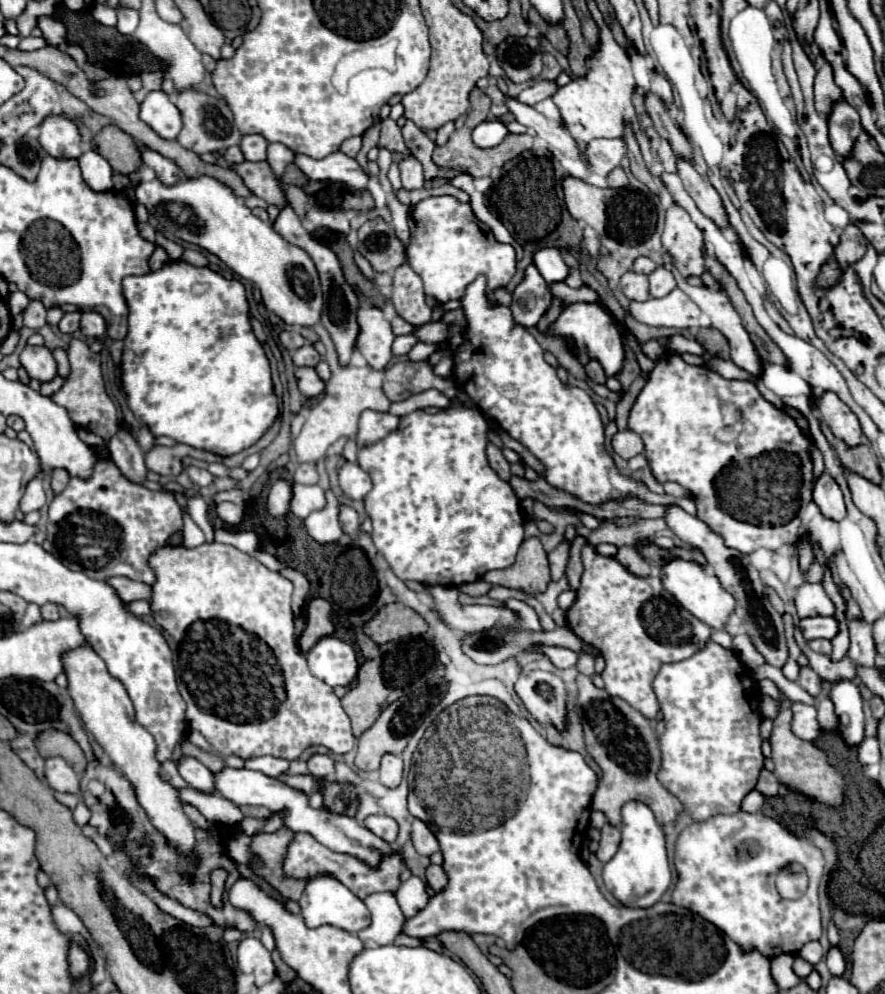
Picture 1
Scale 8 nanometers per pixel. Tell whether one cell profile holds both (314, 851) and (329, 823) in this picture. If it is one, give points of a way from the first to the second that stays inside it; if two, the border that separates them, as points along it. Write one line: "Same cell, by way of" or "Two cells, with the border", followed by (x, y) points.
Two cells, with the border (294, 833), (308, 832), (321, 844), (327, 846), (327, 848), (335, 852), (355, 855), (369, 866), (377, 866), (385, 854), (394, 852), (395, 847)

